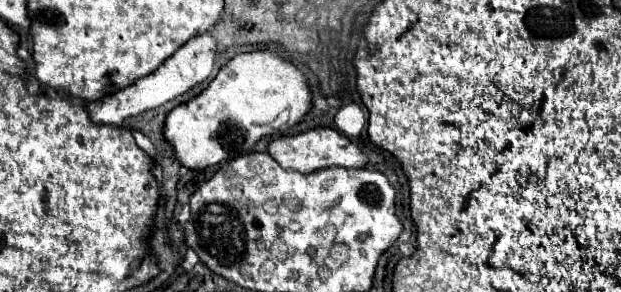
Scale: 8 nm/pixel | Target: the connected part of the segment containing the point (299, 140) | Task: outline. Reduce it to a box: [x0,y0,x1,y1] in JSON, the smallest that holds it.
[267,127,367,173]

